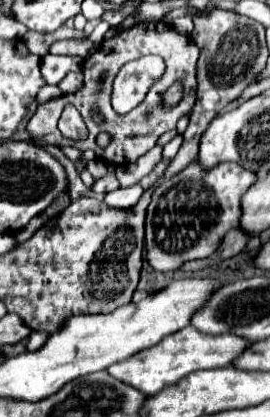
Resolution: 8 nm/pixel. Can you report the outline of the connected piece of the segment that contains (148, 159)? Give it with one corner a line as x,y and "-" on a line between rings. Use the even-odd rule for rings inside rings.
155,146
153,150
149,150
147,154
143,154
137,162
119,166
117,168
117,180
119,180
121,188
127,188
127,186
137,184
143,176
147,176
155,168
155,164
159,160
161,160
161,146

